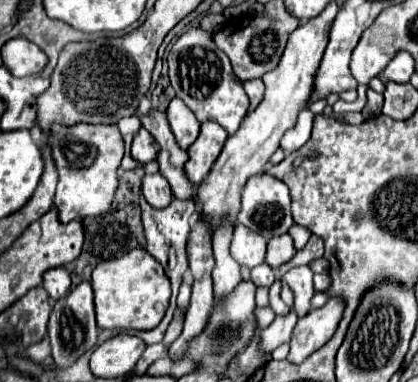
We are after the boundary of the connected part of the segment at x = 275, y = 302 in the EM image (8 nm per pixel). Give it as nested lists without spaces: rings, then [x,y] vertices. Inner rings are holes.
[[[276,281],[276,283],[270,287],[270,309],[272,309],[276,315],[284,315],[286,311],[290,311],[290,309],[282,303],[282,299],[280,299],[280,287],[282,287],[280,281]]]

